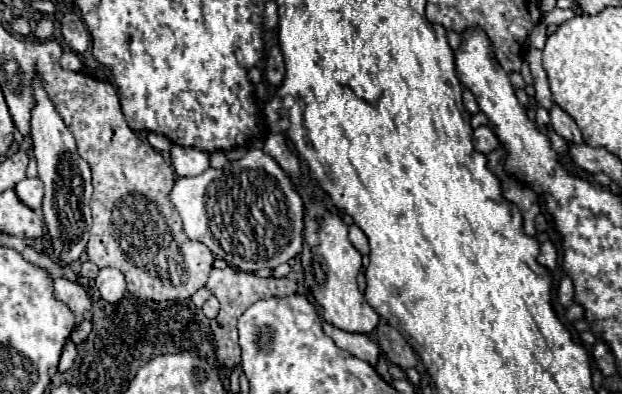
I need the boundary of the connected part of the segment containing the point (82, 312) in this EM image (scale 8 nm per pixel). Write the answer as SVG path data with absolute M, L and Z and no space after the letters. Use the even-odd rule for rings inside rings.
M63 278L55 280L55 296L73 310L77 322L91 320L91 298L79 282Z

